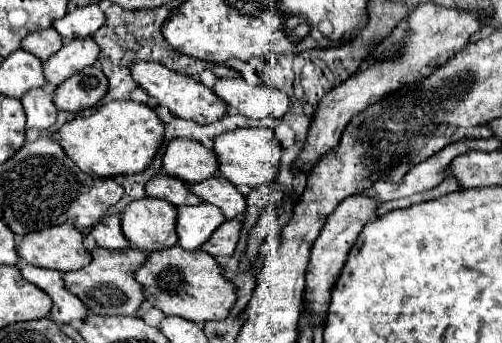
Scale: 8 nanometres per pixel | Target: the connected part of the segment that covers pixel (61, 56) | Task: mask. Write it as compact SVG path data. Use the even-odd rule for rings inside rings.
M71 39L43 63L45 81L51 87L57 87L67 77L83 71L99 57L99 45L93 39Z

